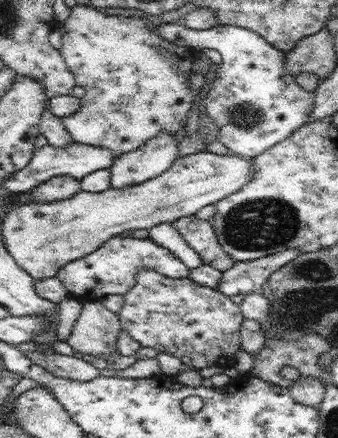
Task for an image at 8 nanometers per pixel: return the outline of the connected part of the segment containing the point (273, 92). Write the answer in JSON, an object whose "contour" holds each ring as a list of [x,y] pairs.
{"contour":[[[168,21],[166,25],[160,25],[158,29],[160,37],[164,37],[170,43],[176,43],[180,47],[188,47],[188,49],[214,49],[220,53],[220,67],[218,73],[208,87],[204,91],[204,113],[216,123],[218,127],[218,135],[216,139],[220,141],[220,145],[224,145],[228,149],[228,153],[242,157],[242,159],[258,159],[260,153],[264,153],[266,149],[272,149],[278,141],[286,139],[290,133],[296,133],[302,125],[306,125],[306,119],[314,107],[314,93],[308,93],[306,89],[302,89],[296,79],[286,71],[284,61],[286,61],[286,53],[276,49],[274,45],[266,43],[258,33],[252,33],[250,29],[242,29],[236,25],[214,25],[212,29],[202,29],[202,31],[194,31],[188,29],[182,21]]]}

